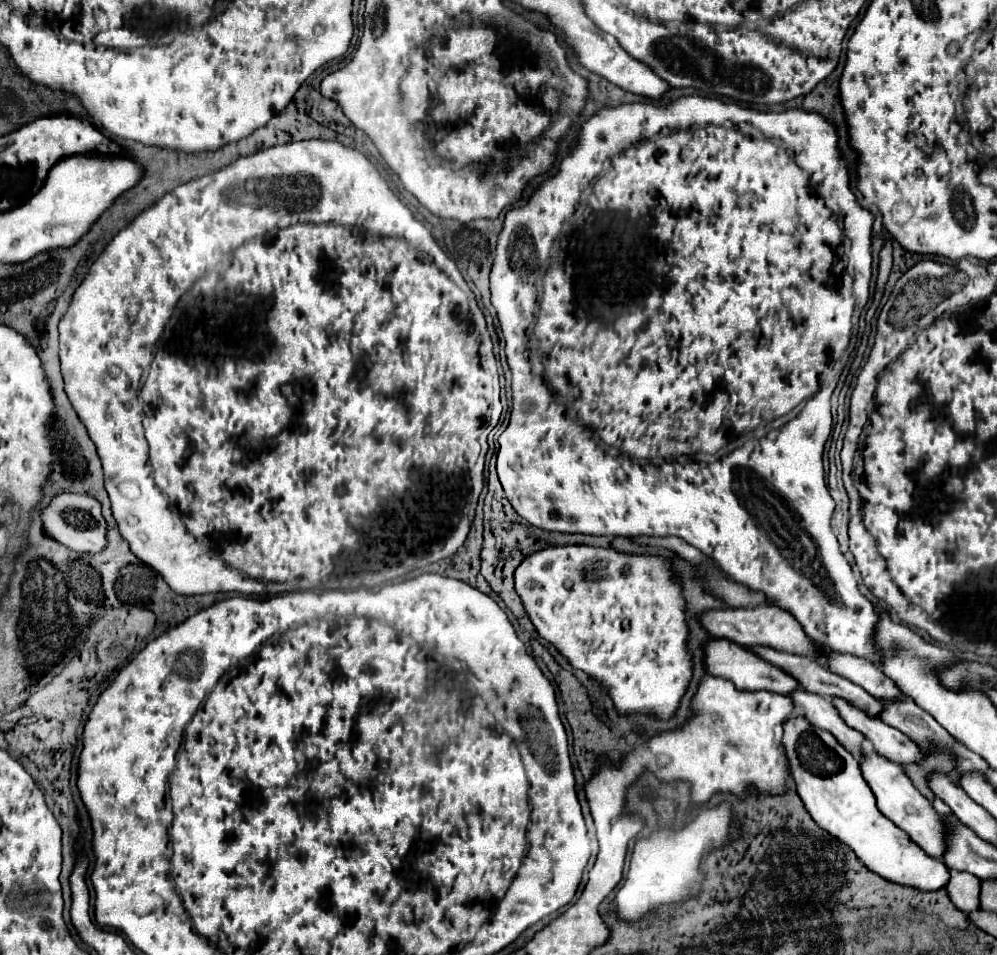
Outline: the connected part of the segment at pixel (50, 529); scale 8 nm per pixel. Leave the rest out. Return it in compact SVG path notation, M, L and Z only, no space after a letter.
M70 492L58 494L50 502L50 506L44 508L42 522L44 522L46 532L54 540L62 542L64 546L68 546L74 552L80 552L80 554L98 554L98 552L102 552L108 546L108 540L106 540L106 532L108 532L106 520L102 516L100 502L96 498L92 498L92 496L70 494Z

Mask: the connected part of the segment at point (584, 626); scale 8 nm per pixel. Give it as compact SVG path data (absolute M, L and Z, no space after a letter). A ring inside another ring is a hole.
M560 546L560 548L546 548L546 552L536 552L534 556L530 556L530 560L524 560L518 566L516 572L516 588L518 594L522 596L522 602L526 606L526 612L534 624L534 628L538 630L538 634L548 640L550 644L554 644L574 668L580 668L584 672L588 672L590 676L594 676L596 680L600 680L602 684L606 684L610 688L610 696L614 700L614 706L618 708L618 712L652 712L658 718L672 718L672 714L676 712L680 698L684 696L688 682L692 678L692 657L686 648L684 642L688 638L688 628L684 624L684 598L682 598L682 590L680 586L674 582L672 572L670 572L670 564L660 558L660 556L626 556L620 554L612 548L592 548L592 546Z

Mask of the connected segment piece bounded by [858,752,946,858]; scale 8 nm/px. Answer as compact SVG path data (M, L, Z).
M862 752L858 764L860 764L860 770L862 770L866 784L872 788L872 792L876 796L878 810L888 820L892 820L900 830L904 830L910 836L910 840L914 840L914 844L918 844L928 856L940 858L946 850L944 818L940 814L936 814L932 810L930 802L912 786L910 778L904 774L904 768L900 764L886 760L884 756L880 756L876 752Z

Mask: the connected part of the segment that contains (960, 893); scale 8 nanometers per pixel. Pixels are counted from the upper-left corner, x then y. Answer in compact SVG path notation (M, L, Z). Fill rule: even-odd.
M950 872L950 880L946 884L946 890L958 910L972 912L974 908L980 908L978 888L980 888L980 880L974 874Z

